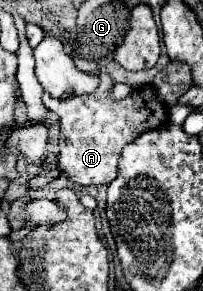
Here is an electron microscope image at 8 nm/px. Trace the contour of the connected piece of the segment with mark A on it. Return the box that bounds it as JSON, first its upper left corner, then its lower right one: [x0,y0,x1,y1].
[42,73,168,185]

